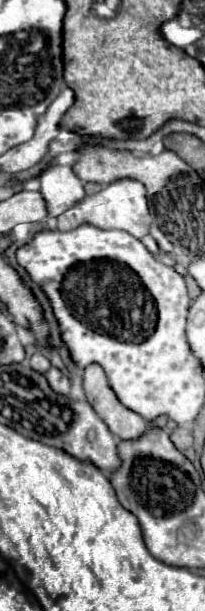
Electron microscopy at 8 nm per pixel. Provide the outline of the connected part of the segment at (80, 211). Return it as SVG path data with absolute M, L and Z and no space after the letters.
M117 179L109 185L103 185L103 189L99 193L87 195L81 201L77 201L71 209L67 209L65 213L61 213L57 217L57 223L59 223L57 225L59 231L69 231L69 229L75 229L75 227L87 223L87 225L101 227L101 229L121 229L121 231L127 231L133 237L141 239L141 237L149 235L153 217L149 213L145 185L135 179Z

